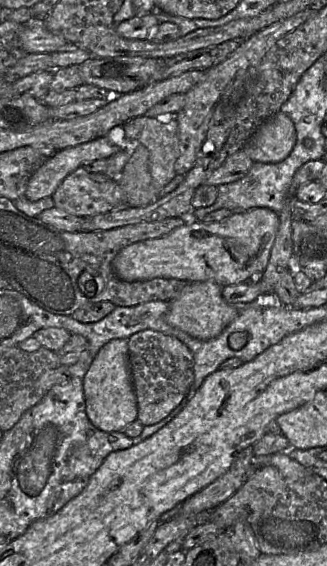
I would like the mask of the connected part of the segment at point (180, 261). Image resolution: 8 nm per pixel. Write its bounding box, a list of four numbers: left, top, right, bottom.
[112,208,279,286]

